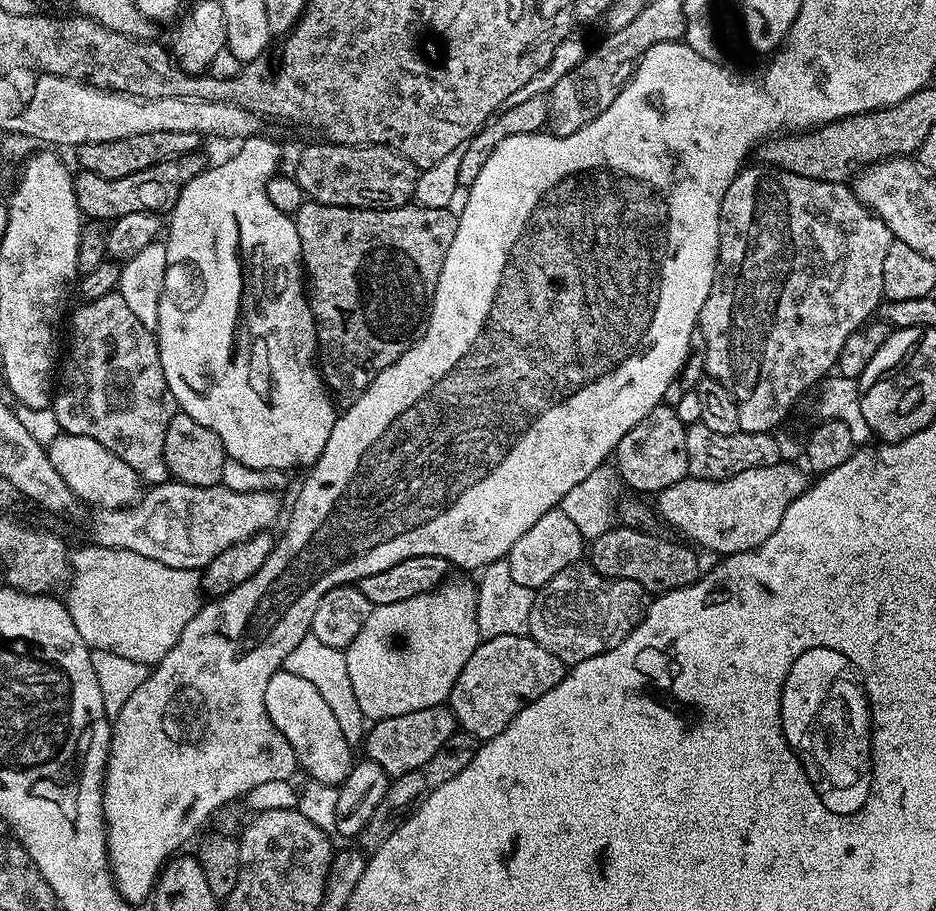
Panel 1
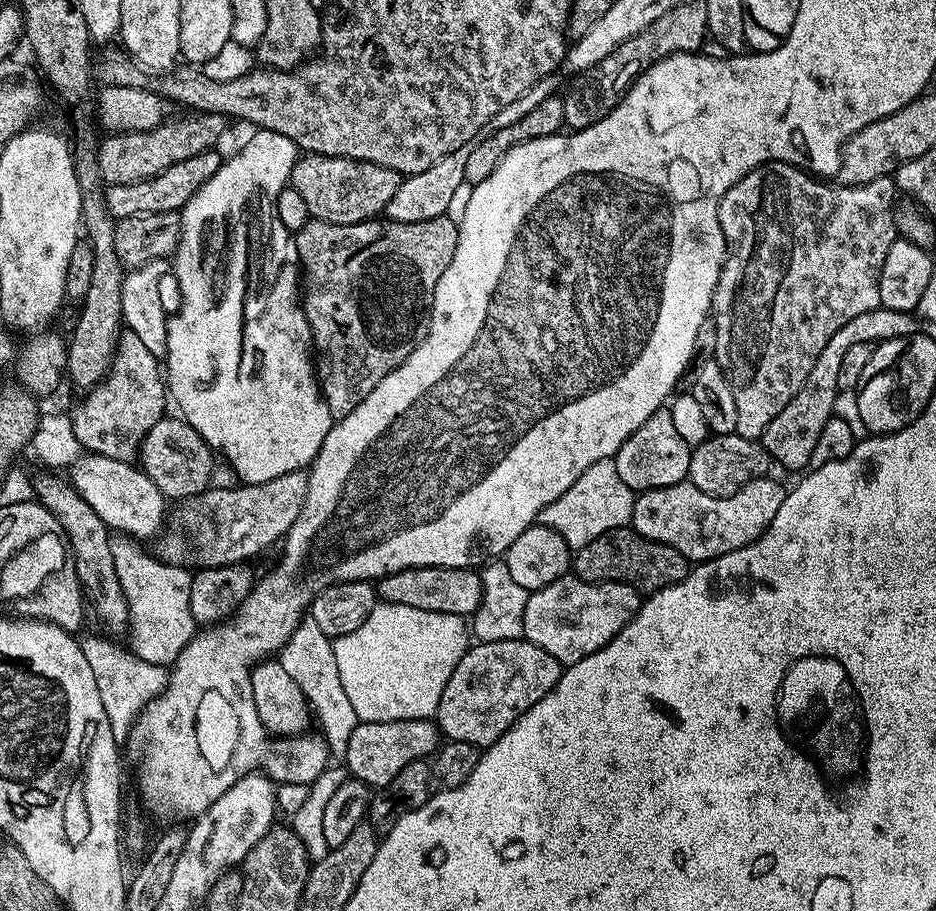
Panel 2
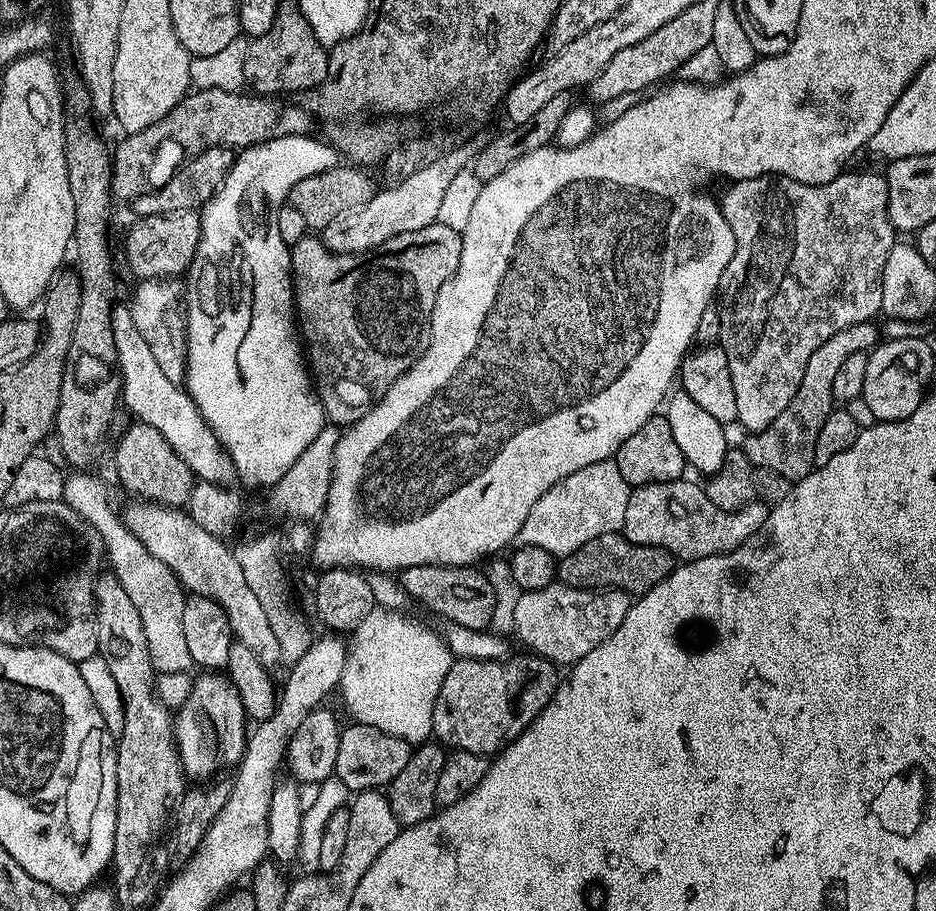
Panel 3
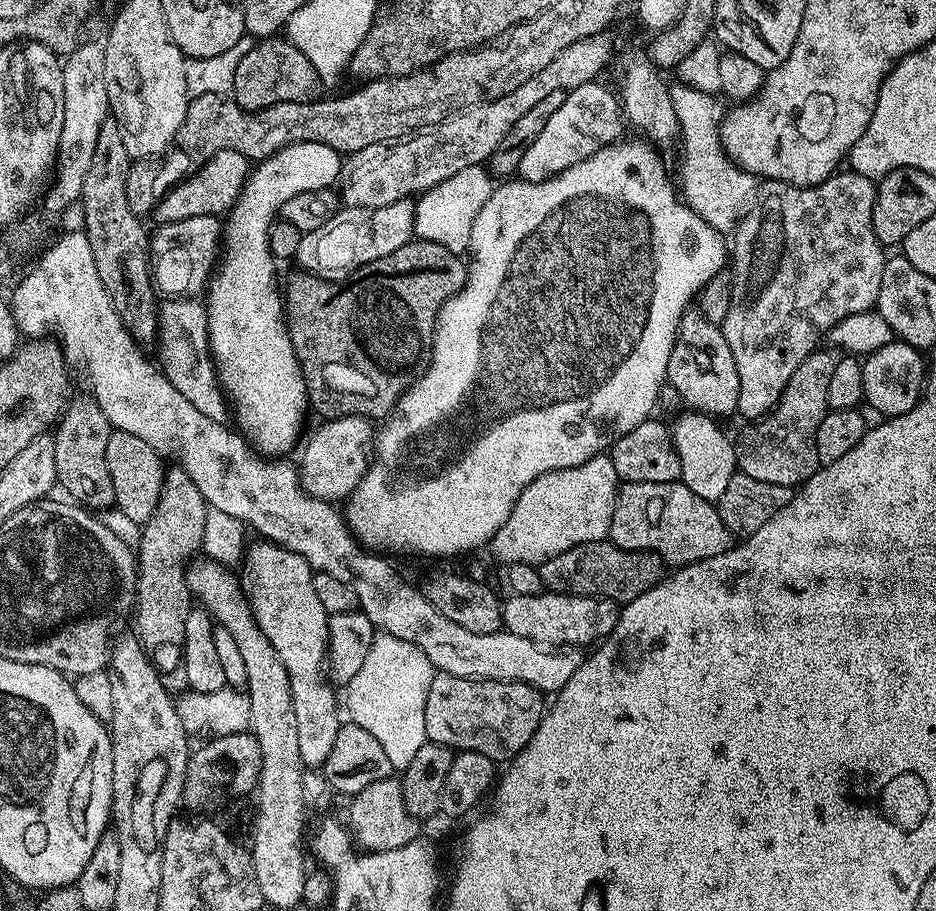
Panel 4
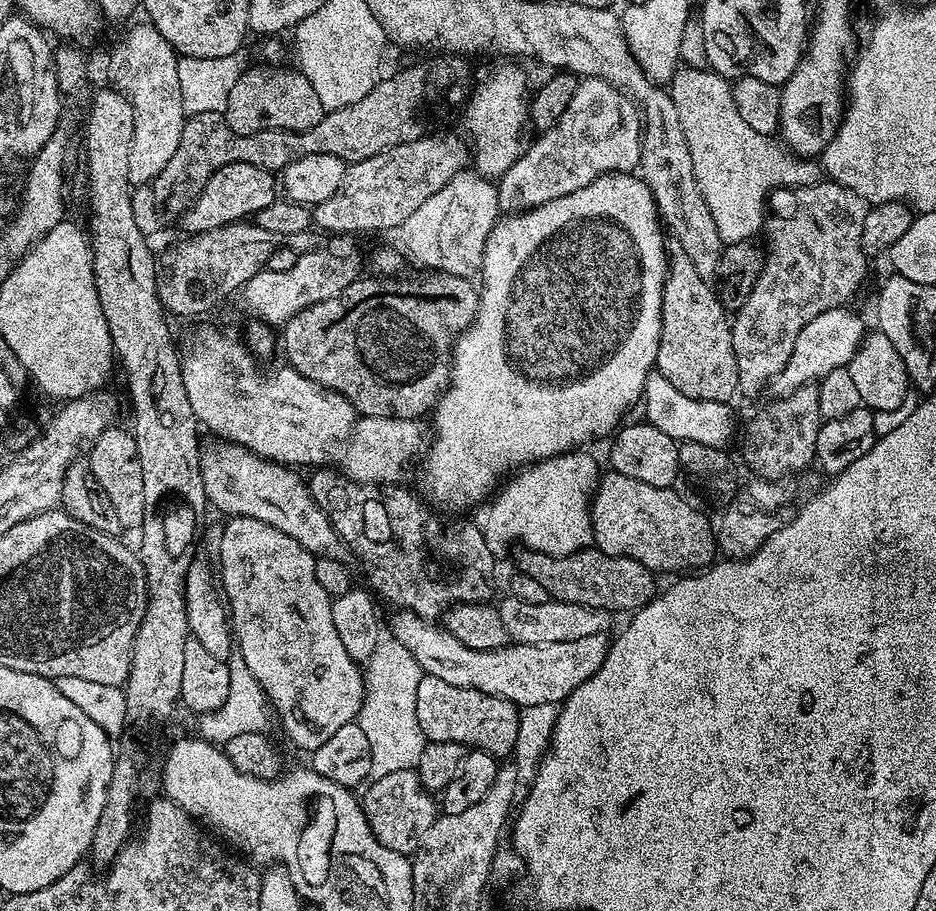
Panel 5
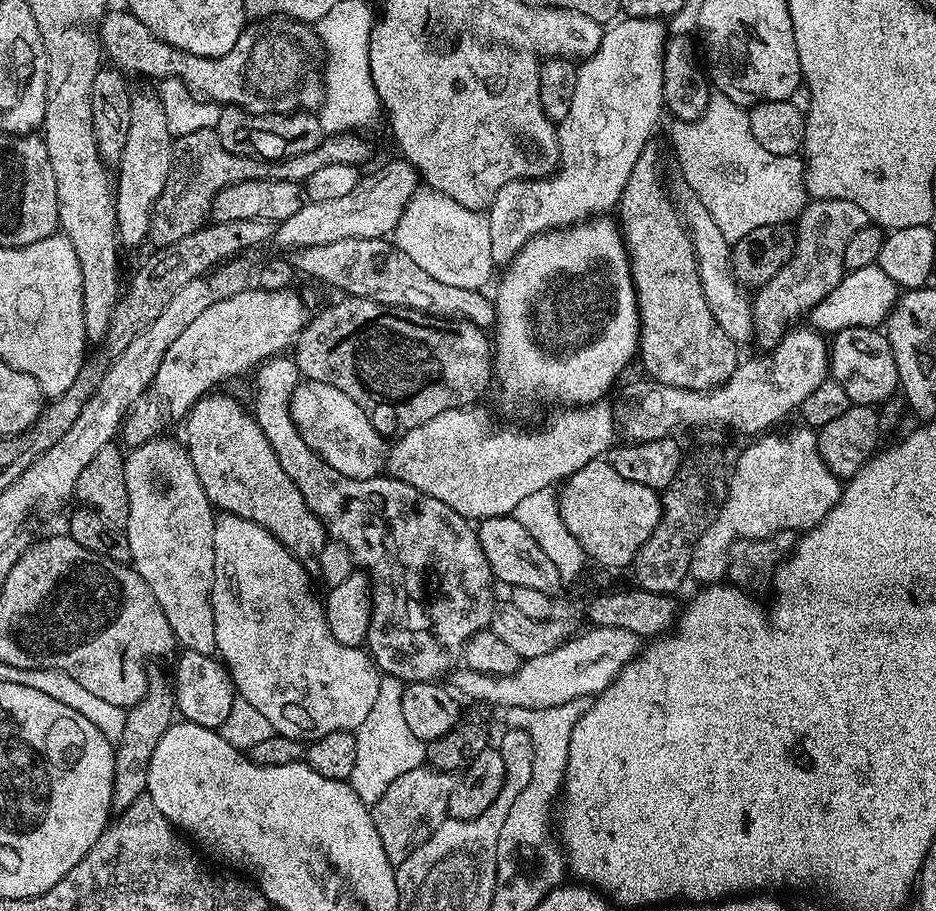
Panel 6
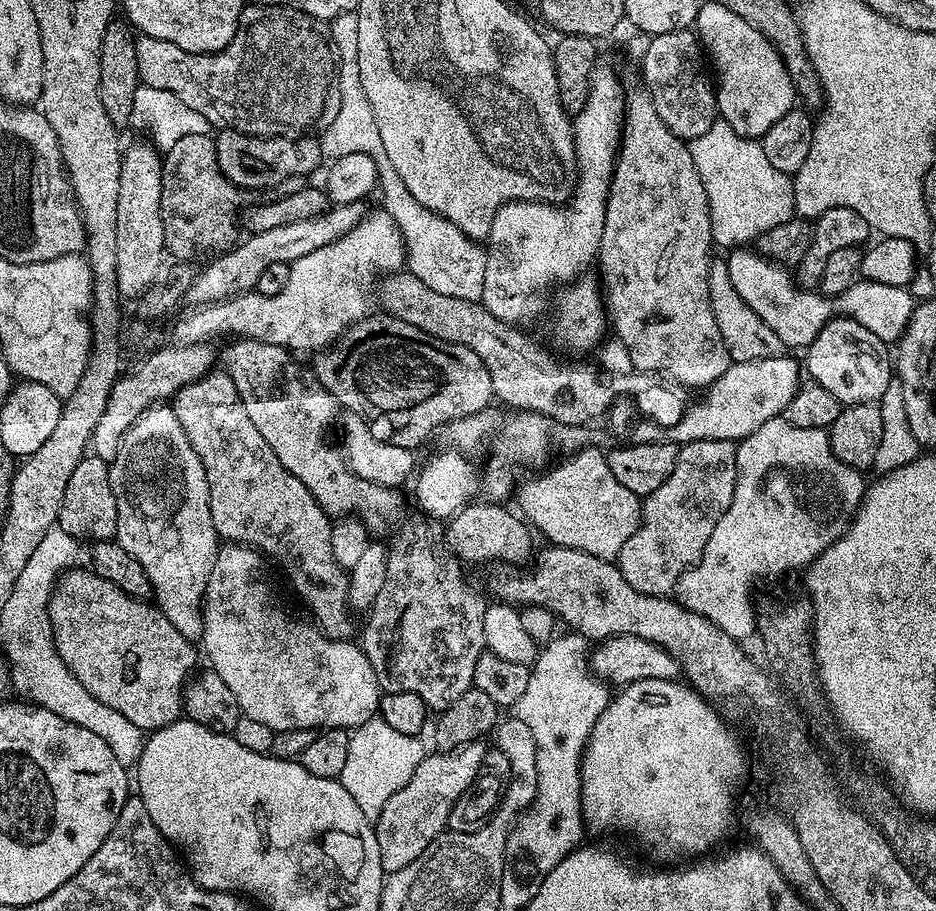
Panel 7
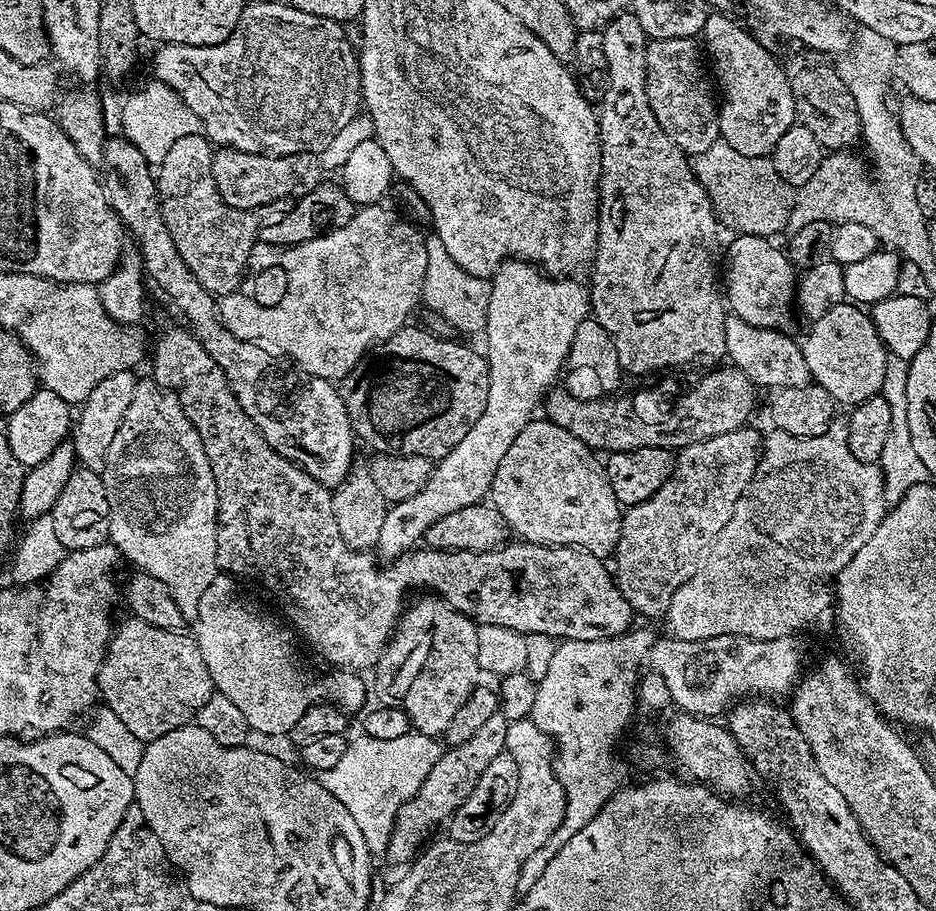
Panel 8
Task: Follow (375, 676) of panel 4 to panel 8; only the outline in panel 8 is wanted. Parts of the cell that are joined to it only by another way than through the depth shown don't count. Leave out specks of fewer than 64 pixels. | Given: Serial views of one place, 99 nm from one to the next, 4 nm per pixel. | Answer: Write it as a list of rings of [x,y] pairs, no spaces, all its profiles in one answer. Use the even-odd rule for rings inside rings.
[[[415,730],[408,731],[400,738],[374,738],[365,734],[358,736],[357,740],[348,740],[346,754],[342,754],[338,766],[334,766],[328,772],[319,773],[318,779],[322,787],[328,788],[330,794],[334,794],[334,798],[338,798],[338,802],[342,802],[346,810],[350,810],[354,822],[358,822],[358,830],[362,830],[362,838],[366,838],[369,852],[384,854],[388,851],[397,810],[410,798],[414,798],[422,782],[426,780],[426,774],[434,770],[434,762],[438,762],[442,753],[442,744],[437,737]]]

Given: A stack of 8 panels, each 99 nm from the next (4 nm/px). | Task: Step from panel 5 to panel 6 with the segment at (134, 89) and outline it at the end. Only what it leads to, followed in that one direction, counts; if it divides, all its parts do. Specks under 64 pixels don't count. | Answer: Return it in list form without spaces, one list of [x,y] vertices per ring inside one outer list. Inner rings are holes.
[[[137,91],[130,110],[130,134],[126,137],[126,150],[114,176],[116,193],[116,230],[118,240],[125,249],[136,248],[148,240],[150,214],[158,194],[166,186],[166,178],[172,169],[174,135],[168,129],[166,110],[159,95]]]

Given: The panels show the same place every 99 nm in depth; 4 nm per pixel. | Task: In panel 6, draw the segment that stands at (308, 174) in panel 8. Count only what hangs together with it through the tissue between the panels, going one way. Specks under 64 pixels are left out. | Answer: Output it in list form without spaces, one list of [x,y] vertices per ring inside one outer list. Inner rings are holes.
[[[224,106],[221,107],[221,117],[215,129],[222,146],[226,146],[226,150],[230,150],[236,156],[271,161],[306,154],[326,139],[319,115],[312,110],[297,110],[287,114],[267,112],[257,116],[254,112],[247,112],[245,108]]]

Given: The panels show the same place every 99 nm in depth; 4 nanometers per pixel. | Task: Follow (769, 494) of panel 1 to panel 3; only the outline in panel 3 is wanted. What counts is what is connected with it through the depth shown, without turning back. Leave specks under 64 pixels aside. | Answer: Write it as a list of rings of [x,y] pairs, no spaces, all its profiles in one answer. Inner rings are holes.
[[[688,478],[642,484],[633,487],[629,494],[622,535],[635,544],[664,548],[680,562],[710,558],[742,546],[768,521],[769,505],[760,503],[727,512],[714,506],[703,487],[699,483],[691,484]]]

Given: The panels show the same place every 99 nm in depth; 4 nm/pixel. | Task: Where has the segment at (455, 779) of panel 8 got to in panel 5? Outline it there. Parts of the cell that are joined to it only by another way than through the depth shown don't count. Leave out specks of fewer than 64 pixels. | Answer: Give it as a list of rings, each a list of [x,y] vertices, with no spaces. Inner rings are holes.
[[[410,768],[375,777],[367,788],[368,793],[362,796],[362,807],[377,842],[386,846],[386,850],[415,853],[422,842],[422,834],[426,834],[430,826],[434,826],[438,815],[438,804],[433,793],[424,790],[415,771]]]

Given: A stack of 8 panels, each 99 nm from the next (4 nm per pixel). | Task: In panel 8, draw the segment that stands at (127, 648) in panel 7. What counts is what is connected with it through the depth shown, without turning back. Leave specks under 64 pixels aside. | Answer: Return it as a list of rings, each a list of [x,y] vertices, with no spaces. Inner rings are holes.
[[[127,619],[115,625],[108,642],[108,652],[96,679],[98,696],[126,722],[134,738],[145,742],[157,740],[162,734],[195,721],[198,710],[214,694],[210,670],[206,670],[195,635]]]

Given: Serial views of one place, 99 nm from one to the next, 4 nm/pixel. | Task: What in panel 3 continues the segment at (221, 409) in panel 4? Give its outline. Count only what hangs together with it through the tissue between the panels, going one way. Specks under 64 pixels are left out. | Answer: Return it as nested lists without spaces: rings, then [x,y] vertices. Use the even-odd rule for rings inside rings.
[[[168,278],[140,280],[136,293],[132,296],[130,311],[134,318],[134,326],[138,326],[146,346],[150,346],[150,354],[154,354],[163,376],[170,378],[170,382],[183,385],[188,365],[188,329],[186,312],[182,307],[181,289],[179,292],[172,284],[175,283]]]

